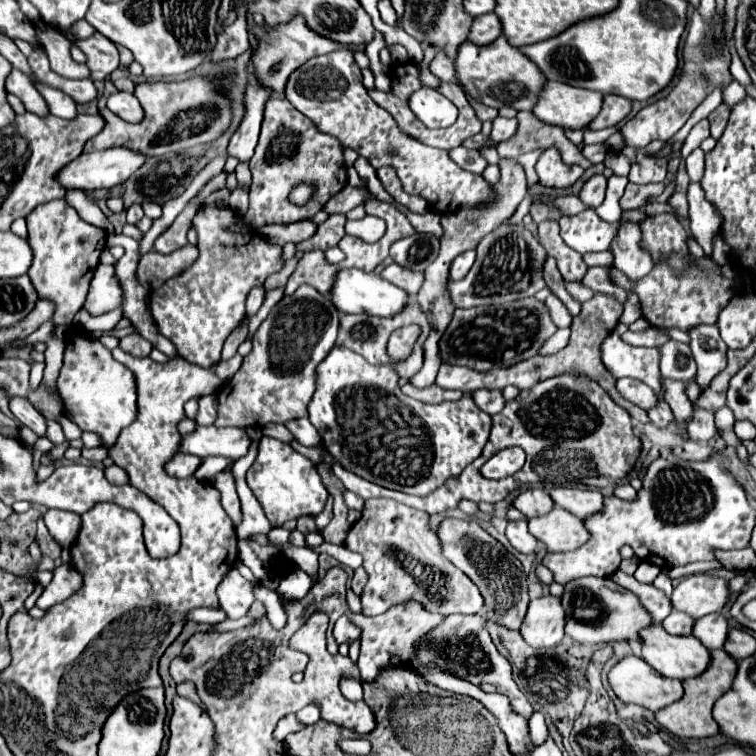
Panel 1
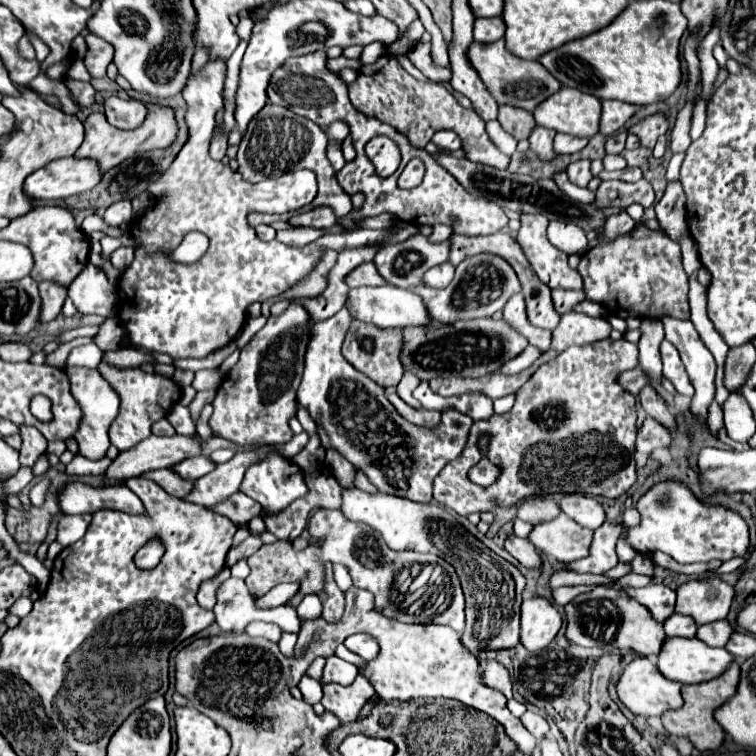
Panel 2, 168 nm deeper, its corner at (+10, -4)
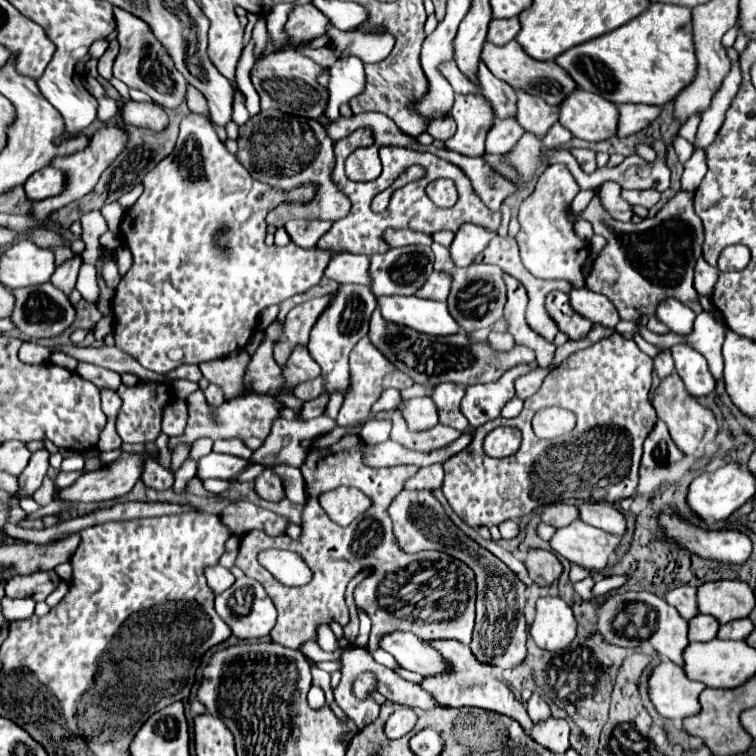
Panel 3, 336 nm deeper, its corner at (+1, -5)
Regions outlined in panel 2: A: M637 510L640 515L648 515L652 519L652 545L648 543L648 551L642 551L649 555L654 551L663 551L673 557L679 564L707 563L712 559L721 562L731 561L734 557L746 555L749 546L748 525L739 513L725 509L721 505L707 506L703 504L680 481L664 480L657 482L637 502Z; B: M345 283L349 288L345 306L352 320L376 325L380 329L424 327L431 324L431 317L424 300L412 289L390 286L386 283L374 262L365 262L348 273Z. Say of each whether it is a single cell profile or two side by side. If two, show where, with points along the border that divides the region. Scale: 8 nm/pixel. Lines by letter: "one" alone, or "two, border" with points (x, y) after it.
A: one
B: two, border (386, 284), (357, 286), (349, 290)

